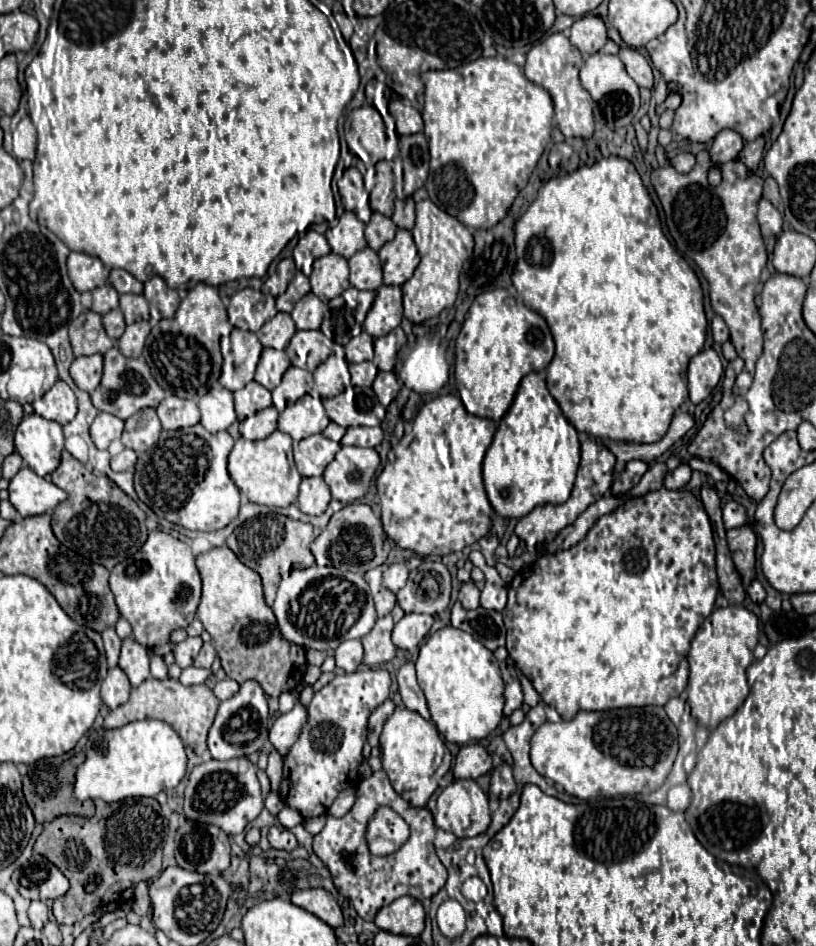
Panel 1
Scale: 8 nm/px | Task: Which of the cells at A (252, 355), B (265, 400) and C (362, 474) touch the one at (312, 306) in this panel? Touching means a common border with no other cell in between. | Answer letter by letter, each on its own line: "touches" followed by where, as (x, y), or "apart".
A: apart
B: apart
C: apart

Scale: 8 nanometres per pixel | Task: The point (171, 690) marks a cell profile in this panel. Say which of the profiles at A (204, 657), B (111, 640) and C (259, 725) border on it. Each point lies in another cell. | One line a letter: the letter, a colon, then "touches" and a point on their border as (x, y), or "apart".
A: apart
B: apart
C: touches (210, 726)

